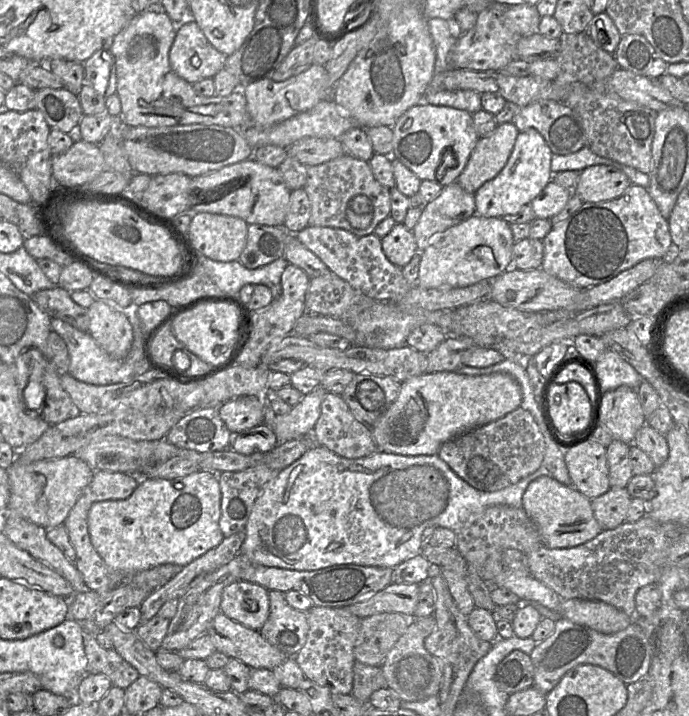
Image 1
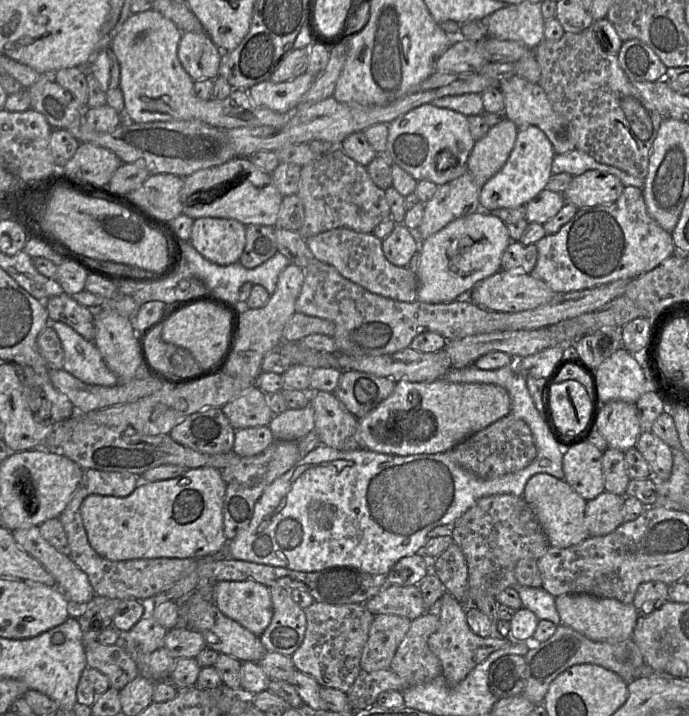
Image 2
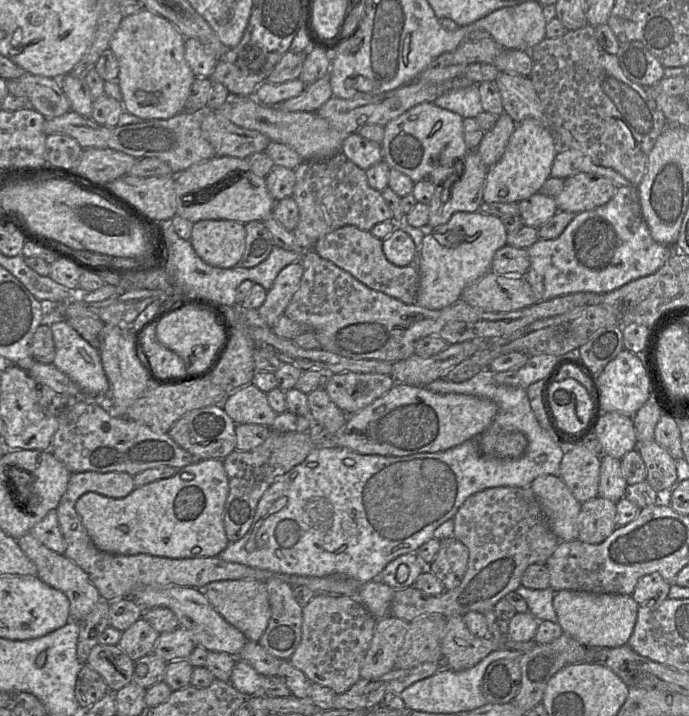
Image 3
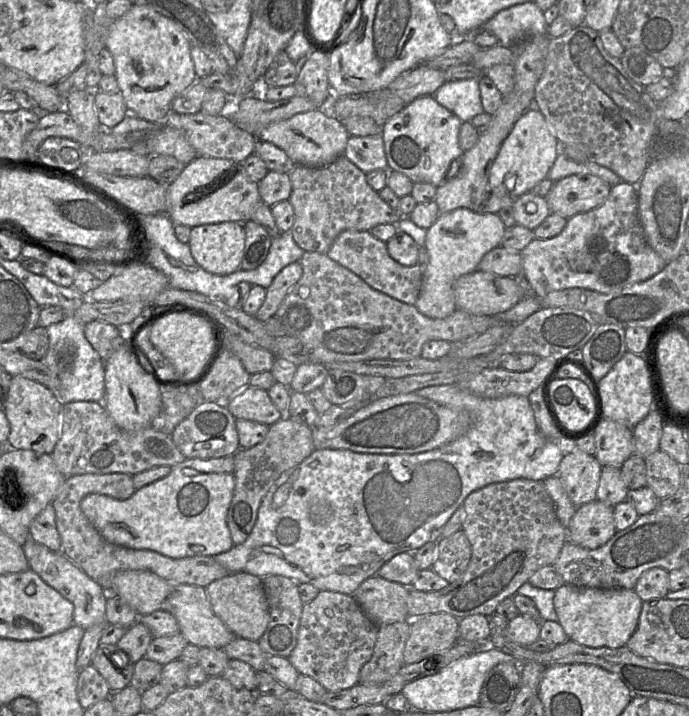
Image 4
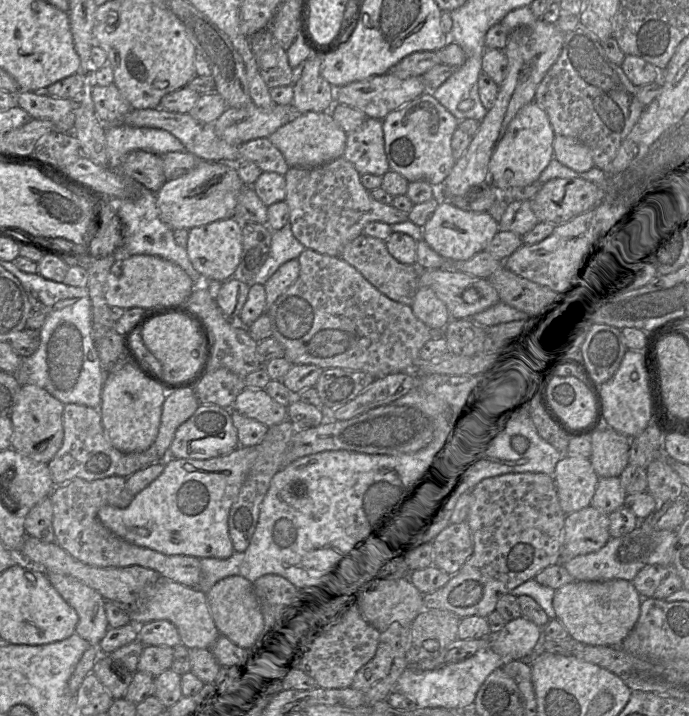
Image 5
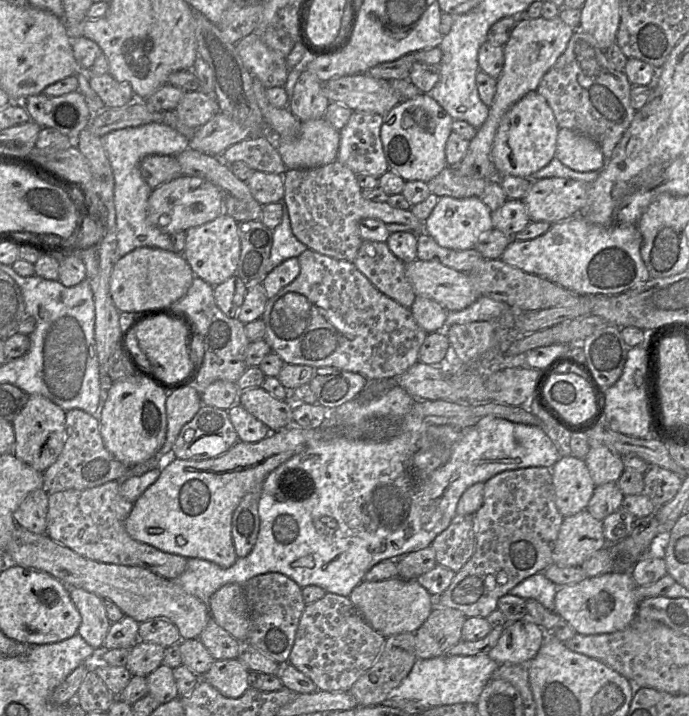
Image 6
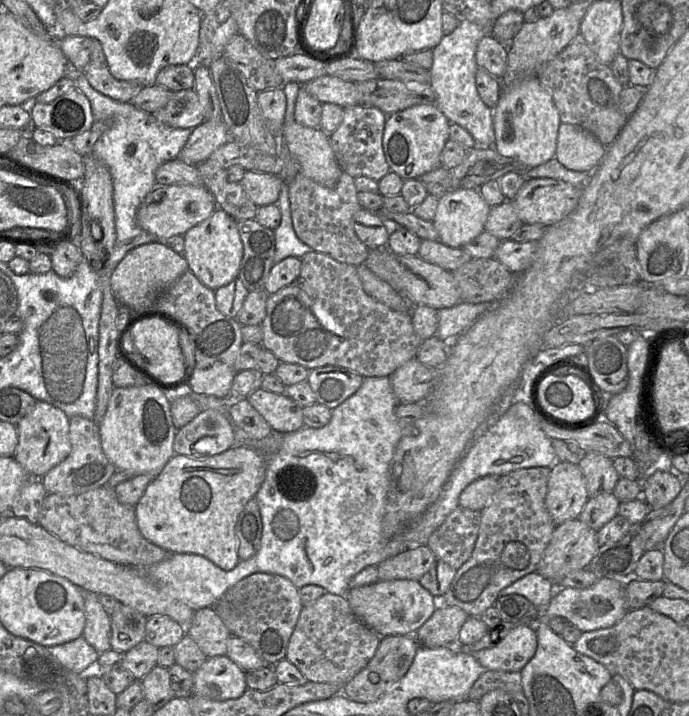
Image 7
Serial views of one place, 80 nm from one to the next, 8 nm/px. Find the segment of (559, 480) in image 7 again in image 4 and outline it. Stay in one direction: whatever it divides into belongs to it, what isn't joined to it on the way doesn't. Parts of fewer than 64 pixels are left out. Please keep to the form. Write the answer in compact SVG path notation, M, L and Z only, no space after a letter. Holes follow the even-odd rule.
M567 447L558 468L570 500L579 507L596 499L602 466L595 456L577 447Z

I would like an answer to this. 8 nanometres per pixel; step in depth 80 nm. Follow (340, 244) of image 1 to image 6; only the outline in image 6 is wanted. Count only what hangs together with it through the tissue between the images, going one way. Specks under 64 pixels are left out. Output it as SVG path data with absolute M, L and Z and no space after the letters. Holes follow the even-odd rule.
M363 241L355 260L351 263L382 293L411 309L417 295L406 277L406 263L394 256L385 242Z

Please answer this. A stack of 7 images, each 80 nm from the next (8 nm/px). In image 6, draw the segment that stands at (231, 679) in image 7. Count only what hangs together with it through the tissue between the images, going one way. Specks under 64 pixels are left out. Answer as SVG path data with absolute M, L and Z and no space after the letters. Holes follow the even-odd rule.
M238 659L215 660L201 677L223 696L237 699L250 688L249 669Z

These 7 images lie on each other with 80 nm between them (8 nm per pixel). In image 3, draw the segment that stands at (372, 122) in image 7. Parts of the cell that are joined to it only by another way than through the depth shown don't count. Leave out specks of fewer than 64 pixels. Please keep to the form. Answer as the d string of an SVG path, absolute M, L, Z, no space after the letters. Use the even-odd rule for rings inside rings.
M358 133L345 137L341 152L365 171L383 160L381 144L368 140Z

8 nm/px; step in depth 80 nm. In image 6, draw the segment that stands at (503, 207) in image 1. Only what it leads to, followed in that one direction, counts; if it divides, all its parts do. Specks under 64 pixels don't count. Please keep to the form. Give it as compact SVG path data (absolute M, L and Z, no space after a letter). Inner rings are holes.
M538 91L526 94L503 116L494 139L491 160L497 168L499 178L530 178L548 165L556 157L559 130L554 112L546 99Z

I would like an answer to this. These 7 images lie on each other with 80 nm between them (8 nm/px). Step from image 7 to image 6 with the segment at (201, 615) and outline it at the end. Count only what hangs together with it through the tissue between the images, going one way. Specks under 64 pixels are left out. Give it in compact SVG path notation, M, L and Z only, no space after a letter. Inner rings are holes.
M210 618L198 637L215 660L237 659L239 641Z

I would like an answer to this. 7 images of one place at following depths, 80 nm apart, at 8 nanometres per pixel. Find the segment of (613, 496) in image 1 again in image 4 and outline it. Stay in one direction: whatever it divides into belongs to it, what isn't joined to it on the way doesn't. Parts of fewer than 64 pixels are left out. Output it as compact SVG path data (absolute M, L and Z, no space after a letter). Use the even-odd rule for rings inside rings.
M595 499L577 507L567 528L567 540L583 548L596 549L616 532L614 507Z

